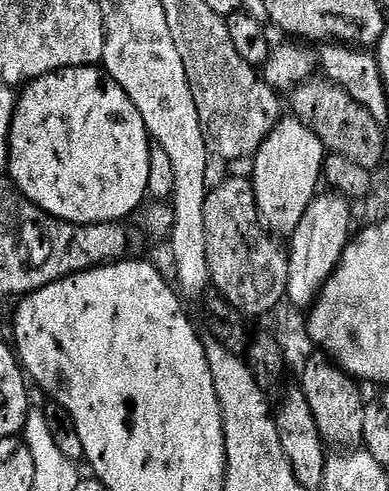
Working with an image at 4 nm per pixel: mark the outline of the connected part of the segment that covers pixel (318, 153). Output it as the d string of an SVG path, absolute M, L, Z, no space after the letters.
M293 115L283 116L277 127L268 135L268 139L264 139L264 143L253 156L255 171L252 184L258 215L271 234L286 239L296 231L296 227L300 227L304 211L308 211L323 184L323 165L327 154L324 143L320 143L310 126Z

